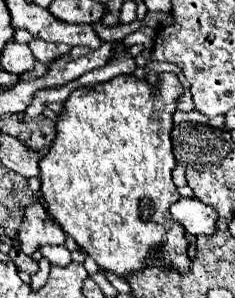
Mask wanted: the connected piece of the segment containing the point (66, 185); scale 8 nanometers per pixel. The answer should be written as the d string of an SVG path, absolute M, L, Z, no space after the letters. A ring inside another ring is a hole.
M172 72L160 74L156 88L160 92L152 94L152 84L146 80L136 80L130 74L74 90L64 102L64 114L58 116L58 134L44 160L40 160L40 192L52 222L60 224L60 228L72 236L88 256L96 260L100 270L112 272L120 278L140 272L148 264L156 262L164 262L168 268L174 268L182 274L190 272L184 230L170 218L170 204L180 198L172 182L176 160L172 154L170 130L174 126L172 112L184 88Z

